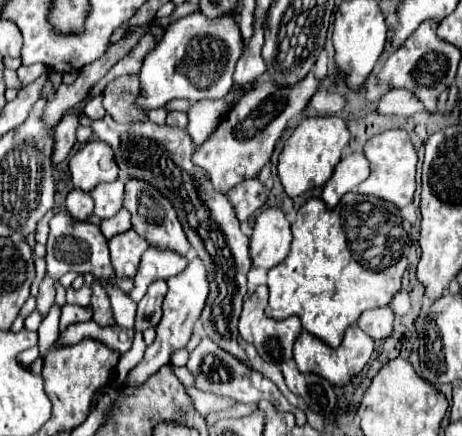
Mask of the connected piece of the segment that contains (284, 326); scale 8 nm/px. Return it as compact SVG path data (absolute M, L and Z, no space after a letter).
M265 284L257 286L257 290L247 296L247 300L243 302L243 312L241 312L241 318L239 318L239 334L243 340L251 342L259 356L265 360L265 362L271 362L271 364L281 364L285 360L289 360L293 356L293 342L295 338L299 336L301 332L301 324L299 324L299 318L297 316L291 316L287 320L273 320L273 318L267 318L265 316L265 306L267 306L267 298L269 298L269 290Z

